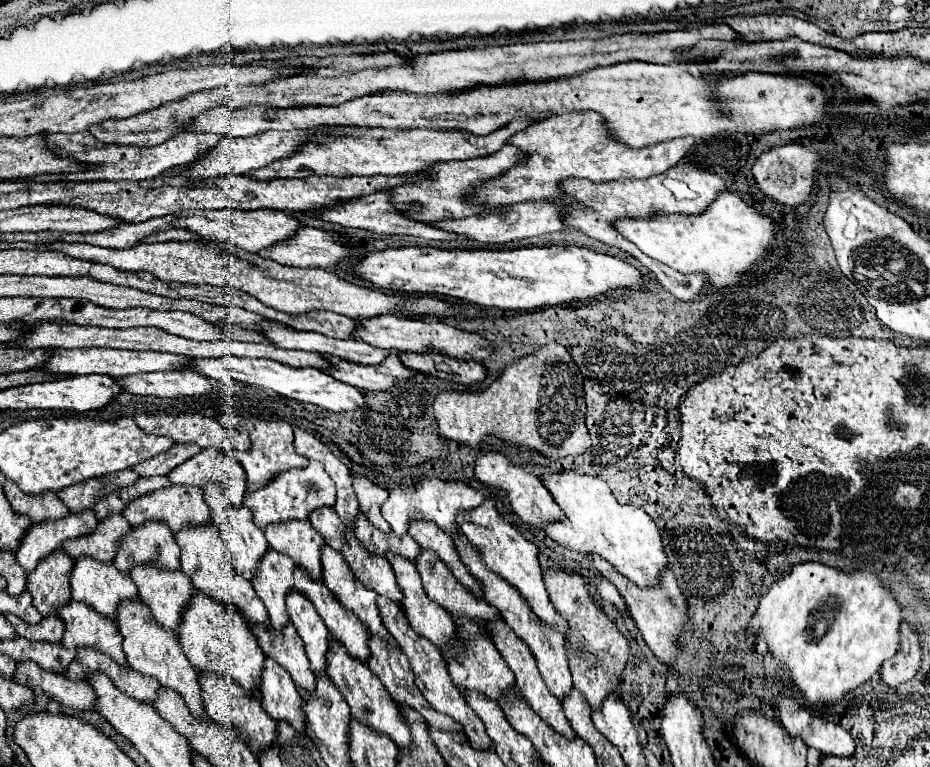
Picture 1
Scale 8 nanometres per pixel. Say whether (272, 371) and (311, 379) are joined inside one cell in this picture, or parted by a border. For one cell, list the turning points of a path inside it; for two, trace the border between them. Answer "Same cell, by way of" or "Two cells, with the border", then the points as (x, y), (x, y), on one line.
Same cell, by way of (290, 383)

